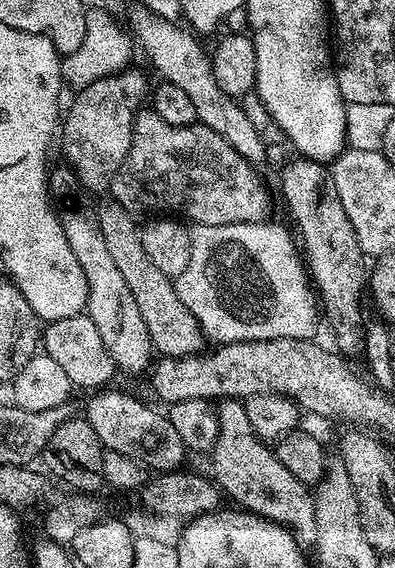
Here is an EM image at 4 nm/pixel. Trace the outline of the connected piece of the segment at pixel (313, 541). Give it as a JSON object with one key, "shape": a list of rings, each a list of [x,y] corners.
{"shape":[[[228,400],[225,407],[227,411],[222,410],[219,418],[221,429],[216,444],[210,452],[209,457],[213,459],[211,469],[212,478],[218,485],[218,488],[227,496],[227,494],[236,502],[242,510],[250,511],[254,515],[262,516],[273,523],[281,523],[293,531],[297,538],[297,543],[303,549],[309,549],[316,546],[318,539],[318,527],[315,521],[314,513],[314,494],[310,488],[295,477],[279,461],[276,452],[264,441],[258,438],[251,429],[251,423],[247,418],[244,402],[240,400]]]}

